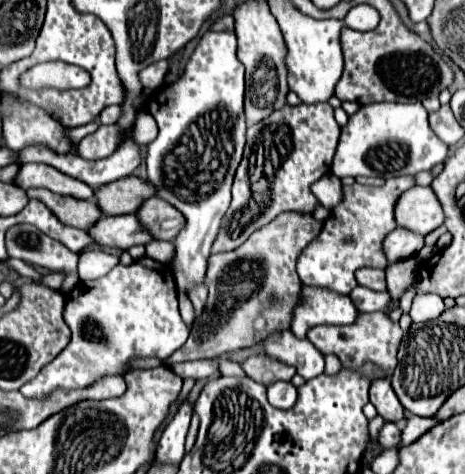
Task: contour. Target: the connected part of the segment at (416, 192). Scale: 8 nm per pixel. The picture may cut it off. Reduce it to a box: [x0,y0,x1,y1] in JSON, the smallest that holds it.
[396,187,444,235]

